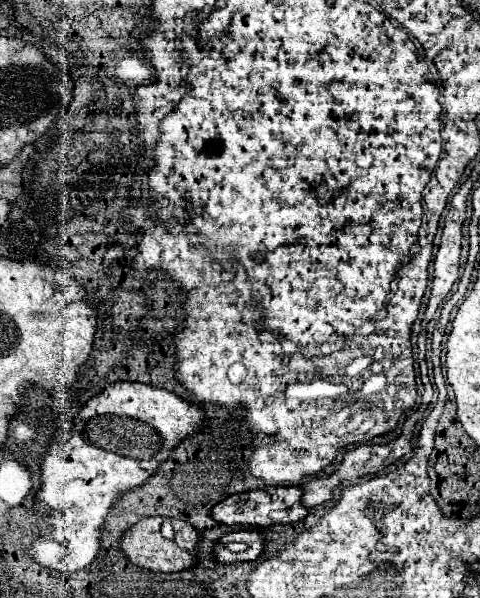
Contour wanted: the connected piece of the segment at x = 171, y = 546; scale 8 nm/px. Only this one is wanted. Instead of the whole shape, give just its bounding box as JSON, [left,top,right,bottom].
[121,517,201,573]

